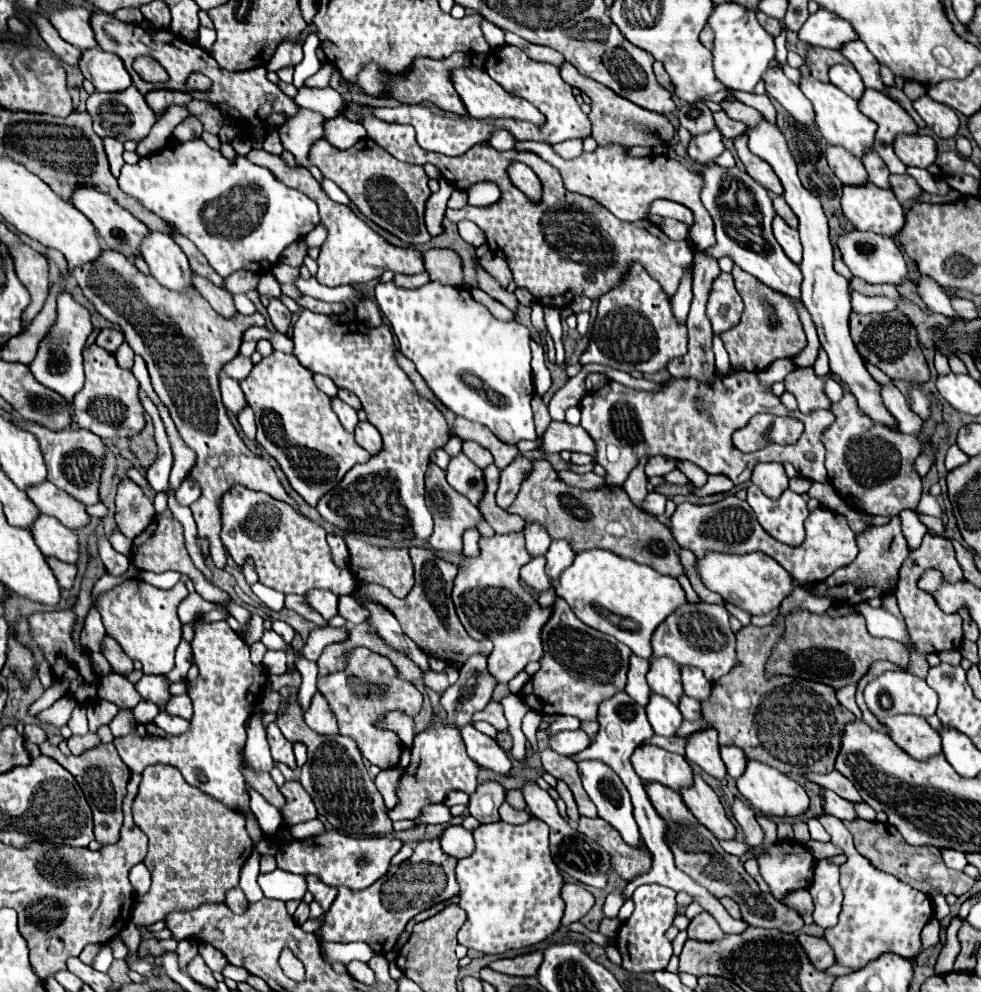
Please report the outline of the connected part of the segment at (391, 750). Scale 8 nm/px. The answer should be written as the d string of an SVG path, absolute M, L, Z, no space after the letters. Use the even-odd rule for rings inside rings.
M352 648L346 656L344 670L318 678L318 690L332 706L332 712L338 718L340 734L354 738L362 756L370 764L382 770L398 766L404 748L400 738L394 732L374 728L374 720L378 720L378 716L386 712L386 708L398 708L406 714L418 714L422 708L422 694L410 682L396 676L396 668L388 658L374 654L368 648Z

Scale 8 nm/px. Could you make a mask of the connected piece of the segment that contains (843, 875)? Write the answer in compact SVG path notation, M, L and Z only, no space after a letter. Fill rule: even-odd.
M822 814L818 820L830 832L832 842L840 846L848 858L840 866L840 886L844 890L840 922L826 930L826 940L836 954L836 964L862 968L886 952L898 954L902 958L916 958L920 952L920 930L932 916L930 898L908 884L902 884L894 876L878 872L864 856L858 854L852 844L852 834L846 830L842 820L830 814Z

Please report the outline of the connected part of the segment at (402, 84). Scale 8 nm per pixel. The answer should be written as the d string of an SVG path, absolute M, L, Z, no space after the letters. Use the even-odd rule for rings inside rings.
M456 52L454 56L444 58L444 60L432 60L432 58L418 56L418 58L414 58L408 72L394 76L394 74L382 72L382 68L378 64L370 62L358 72L356 84L358 84L358 88L362 88L362 92L366 92L368 96L374 96L374 98L394 98L400 104L418 104L422 100L428 100L434 106L438 106L440 110L446 110L452 114L466 114L466 110L460 104L462 100L458 100L454 86L450 84L448 72L450 72L450 68L460 68L460 66L468 66L468 64L472 64L470 56L462 54L462 52Z

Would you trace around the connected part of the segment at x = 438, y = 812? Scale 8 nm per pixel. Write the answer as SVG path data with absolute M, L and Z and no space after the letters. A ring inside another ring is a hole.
M430 804L420 810L420 816L414 820L416 824L448 824L452 820L450 808L444 804Z

